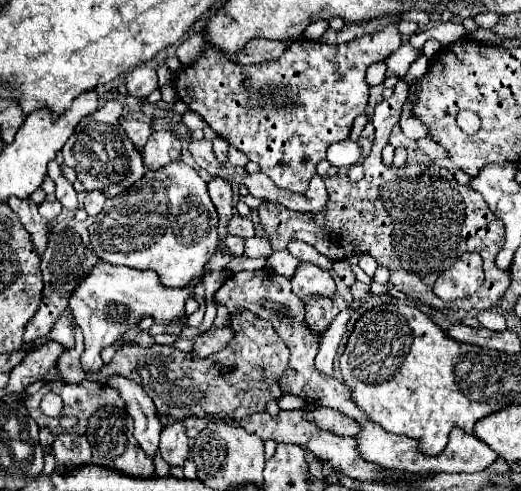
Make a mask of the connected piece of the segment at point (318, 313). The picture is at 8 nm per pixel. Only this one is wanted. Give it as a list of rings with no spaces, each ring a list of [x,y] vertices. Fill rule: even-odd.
[[[309,298],[305,300],[305,310],[307,322],[311,322],[317,332],[325,332],[333,318],[339,314],[339,308],[329,298]]]

